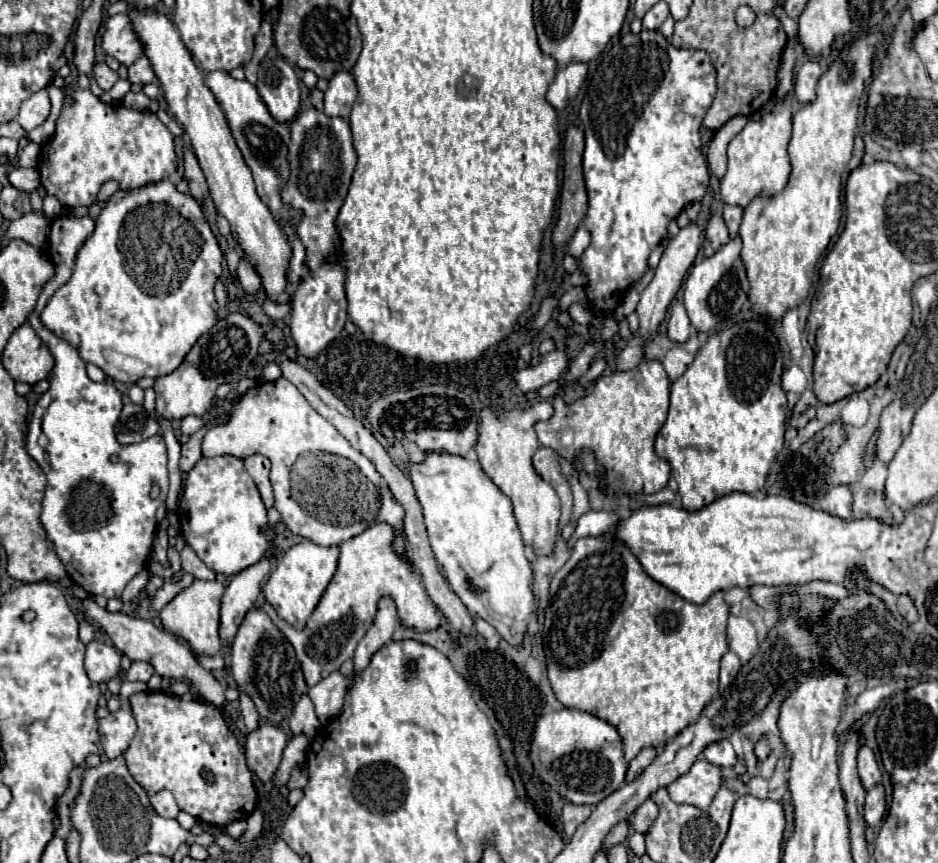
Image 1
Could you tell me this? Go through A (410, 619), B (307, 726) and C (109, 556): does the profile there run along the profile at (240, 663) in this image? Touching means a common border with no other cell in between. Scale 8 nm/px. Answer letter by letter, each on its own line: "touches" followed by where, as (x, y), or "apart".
A: touches (288, 642)
B: touches (294, 707)
C: apart

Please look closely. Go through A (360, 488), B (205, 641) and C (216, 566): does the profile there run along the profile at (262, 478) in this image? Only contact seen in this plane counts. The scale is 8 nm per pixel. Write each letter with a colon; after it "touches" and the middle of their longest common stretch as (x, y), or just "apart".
A: touches (269, 472)
B: apart
C: touches (255, 484)

